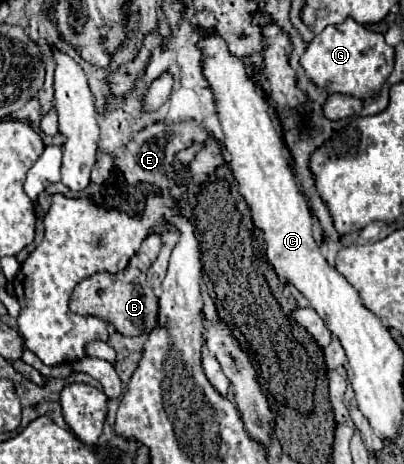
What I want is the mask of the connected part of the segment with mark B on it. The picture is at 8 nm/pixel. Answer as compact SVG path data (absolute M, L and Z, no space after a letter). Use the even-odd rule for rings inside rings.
M151 234L143 240L139 252L131 258L129 266L121 270L119 274L109 272L97 272L79 282L73 290L69 308L75 314L93 314L117 328L123 336L139 336L149 334L157 326L157 314L159 314L159 300L155 298L151 286L147 284L147 270L151 262L155 262L161 248L159 234Z

